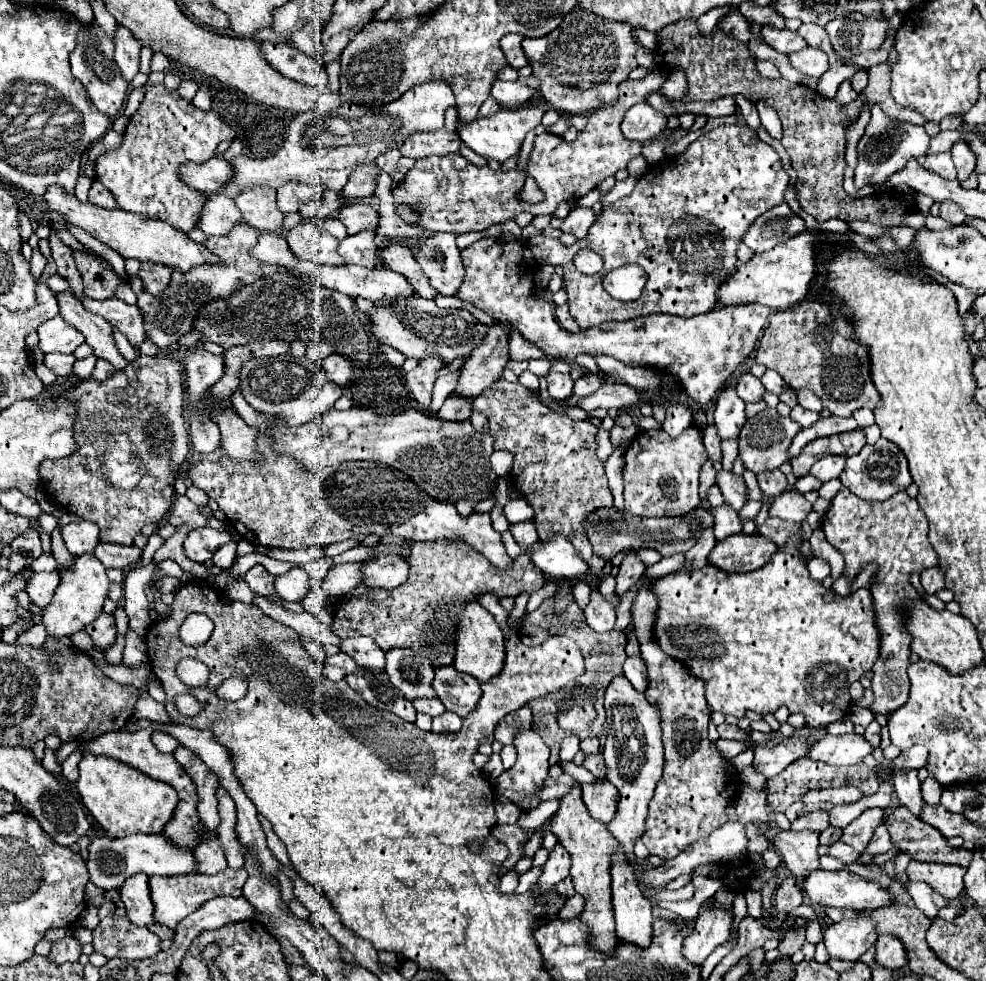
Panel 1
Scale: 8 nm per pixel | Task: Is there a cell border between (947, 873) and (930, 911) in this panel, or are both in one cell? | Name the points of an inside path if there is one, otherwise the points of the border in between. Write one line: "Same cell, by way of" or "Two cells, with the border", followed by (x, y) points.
Two cells, with the border (909, 881), (922, 881), (929, 884), (949, 903)

